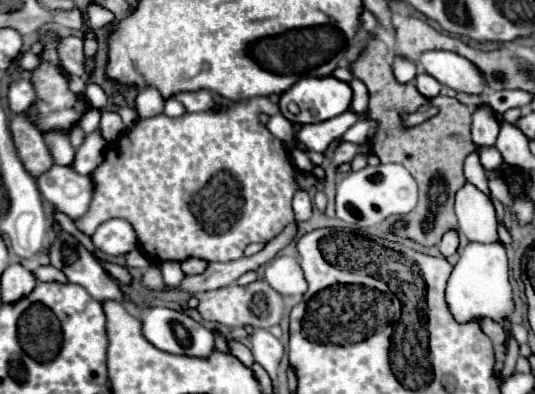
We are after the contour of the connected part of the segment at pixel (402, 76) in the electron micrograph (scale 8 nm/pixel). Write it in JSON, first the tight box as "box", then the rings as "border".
{"box":[393,58,415,82],"border":[[[395,58],[393,72],[395,72],[395,78],[399,82],[411,82],[411,80],[415,80],[415,66],[413,66],[413,62],[405,62],[403,58]]]}

